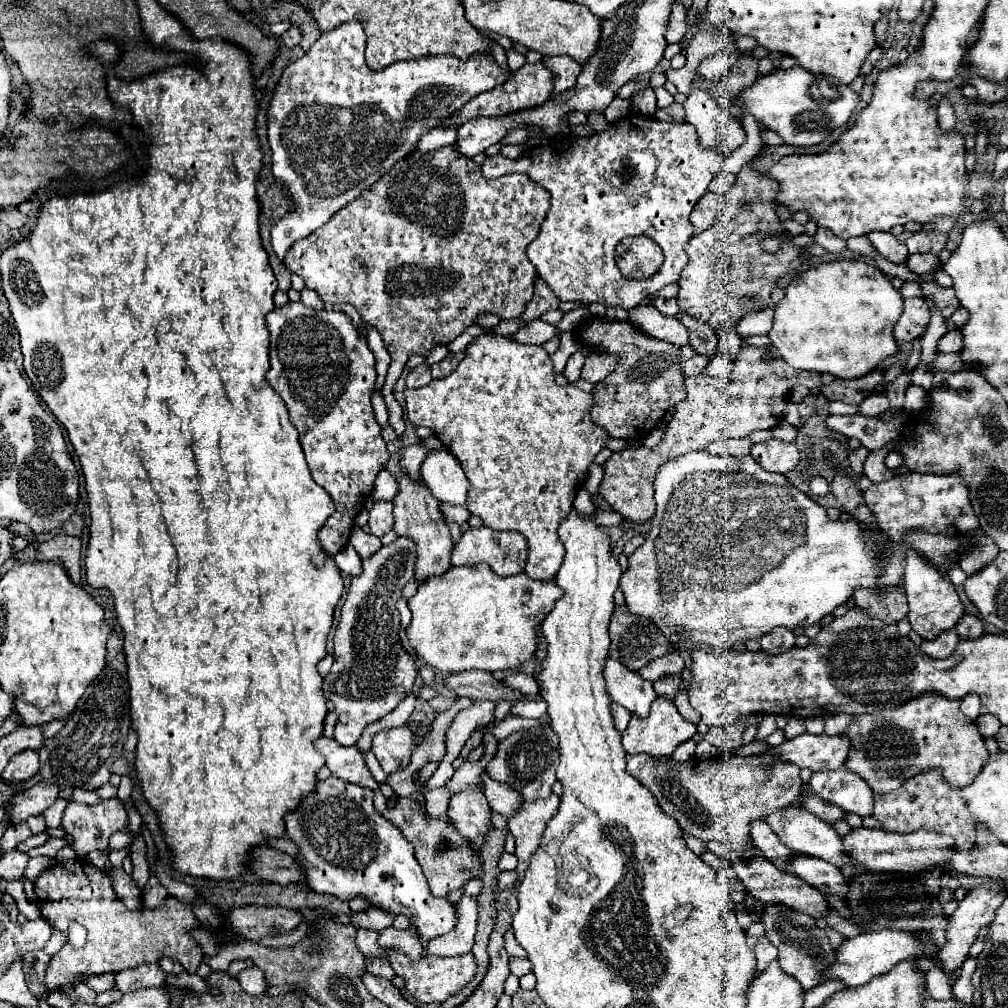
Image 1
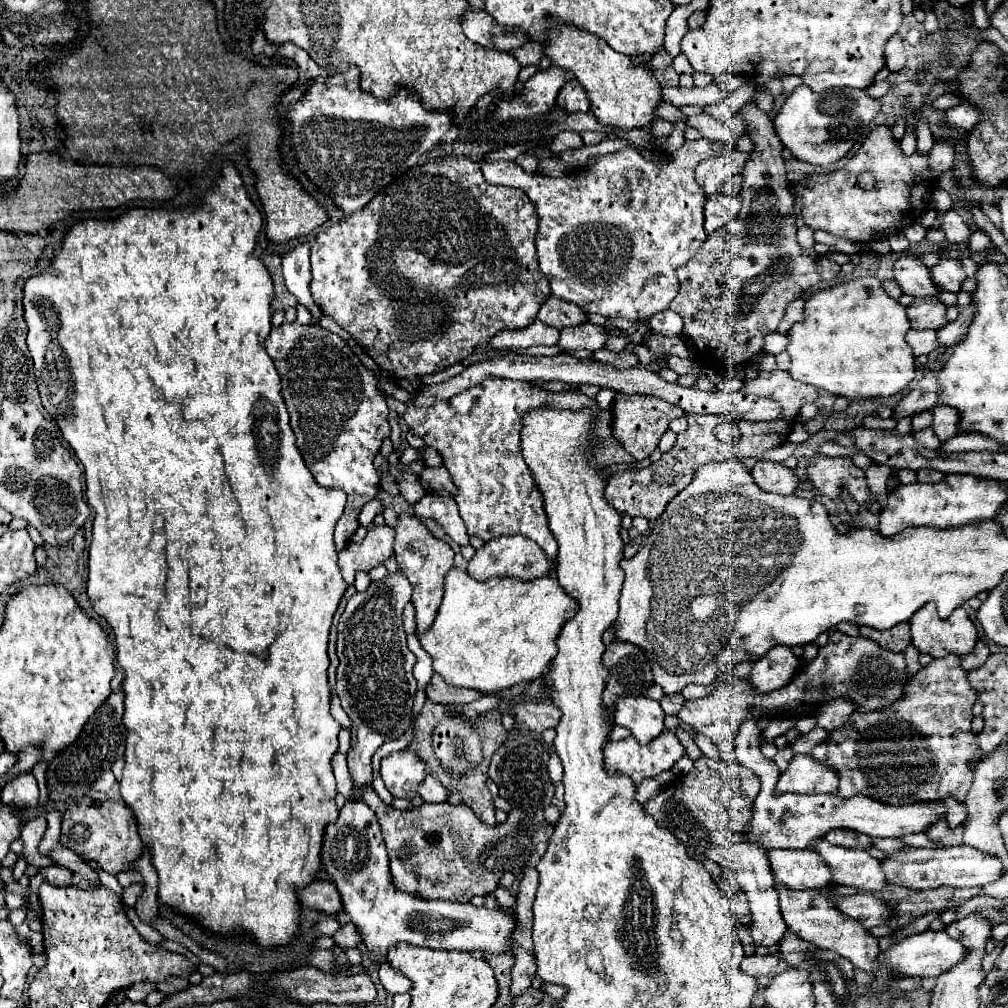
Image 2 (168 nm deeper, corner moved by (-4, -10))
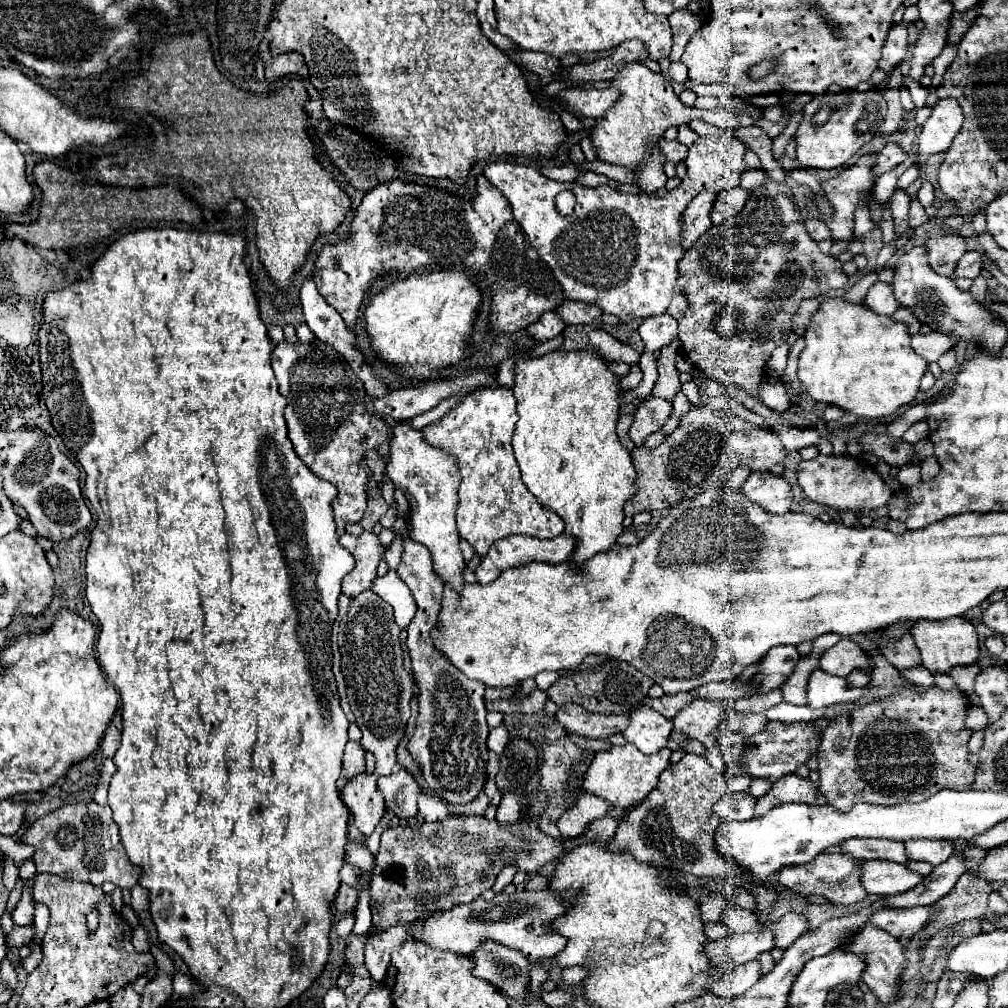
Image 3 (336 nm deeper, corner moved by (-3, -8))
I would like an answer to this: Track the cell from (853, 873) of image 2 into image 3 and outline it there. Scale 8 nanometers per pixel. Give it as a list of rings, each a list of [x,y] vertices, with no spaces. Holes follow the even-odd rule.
[[[867,860],[861,868],[861,882],[869,894],[891,896],[915,888],[923,882],[923,876],[897,862]]]

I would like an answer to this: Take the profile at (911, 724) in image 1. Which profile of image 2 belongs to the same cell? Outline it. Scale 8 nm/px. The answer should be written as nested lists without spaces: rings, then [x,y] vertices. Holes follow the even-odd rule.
[[[958,654],[934,658],[928,666],[920,668],[912,676],[906,696],[894,704],[894,708],[886,708],[886,712],[854,712],[842,728],[828,736],[830,746],[826,764],[838,770],[840,796],[866,794],[884,804],[912,804],[924,800],[942,800],[946,796],[952,796],[958,802],[966,800],[976,770],[970,760],[980,752],[980,746],[976,746],[978,738],[970,728],[976,696],[966,684],[966,672],[960,666],[960,660],[962,658]]]

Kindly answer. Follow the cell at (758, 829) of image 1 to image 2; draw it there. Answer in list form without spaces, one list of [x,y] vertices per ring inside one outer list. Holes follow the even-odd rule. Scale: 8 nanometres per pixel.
[[[770,848],[766,854],[774,876],[788,888],[818,890],[834,884],[830,870],[826,870],[826,864],[822,864],[822,858],[812,850]]]

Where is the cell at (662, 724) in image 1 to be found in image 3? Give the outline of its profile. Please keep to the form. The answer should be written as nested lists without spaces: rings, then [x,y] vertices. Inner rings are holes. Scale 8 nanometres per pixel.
[[[633,744],[625,746],[613,746],[609,752],[597,752],[593,762],[589,764],[589,770],[583,780],[583,790],[603,798],[605,802],[611,802],[611,810],[607,812],[611,818],[621,818],[631,806],[637,806],[647,798],[647,794],[657,786],[659,774],[669,768],[669,756],[671,750],[663,748],[653,756],[647,756],[637,750]]]

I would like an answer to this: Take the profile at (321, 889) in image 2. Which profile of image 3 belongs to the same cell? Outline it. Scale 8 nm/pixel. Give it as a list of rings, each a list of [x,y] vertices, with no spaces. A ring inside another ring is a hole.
[[[341,884],[339,894],[337,894],[337,900],[335,900],[335,908],[339,912],[357,910],[357,890],[351,888],[351,886],[347,886],[347,884]]]

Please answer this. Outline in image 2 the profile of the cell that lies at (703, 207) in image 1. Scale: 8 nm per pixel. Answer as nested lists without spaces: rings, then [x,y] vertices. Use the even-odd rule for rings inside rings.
[[[714,194],[704,206],[704,230],[706,234],[716,232],[720,226],[730,222],[740,212],[740,200],[736,196]]]

